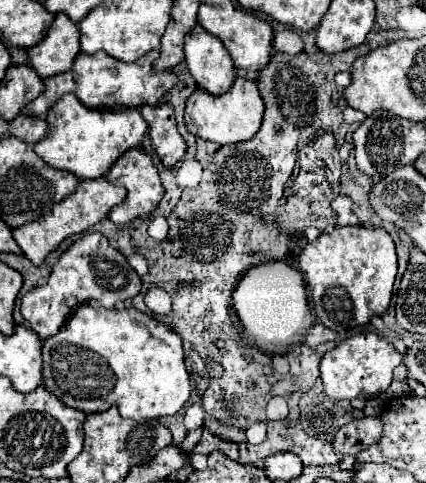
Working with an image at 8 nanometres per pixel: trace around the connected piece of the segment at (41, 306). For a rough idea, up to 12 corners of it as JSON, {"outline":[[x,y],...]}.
{"outline":[[84,234],[22,296],[36,334],[78,304],[116,308],[142,282],[104,234]]}

